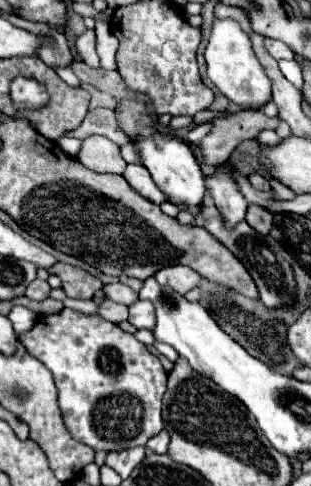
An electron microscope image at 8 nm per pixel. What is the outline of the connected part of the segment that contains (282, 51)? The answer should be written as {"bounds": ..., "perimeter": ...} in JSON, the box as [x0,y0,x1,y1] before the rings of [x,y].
{"bounds":[265,38,295,60],"perimeter":[[[265,38],[265,48],[267,48],[267,52],[275,58],[275,60],[293,60],[295,58],[295,54],[293,54],[293,50],[287,46],[287,44],[283,44],[283,42],[279,42],[279,40],[271,40],[271,38]]]}

